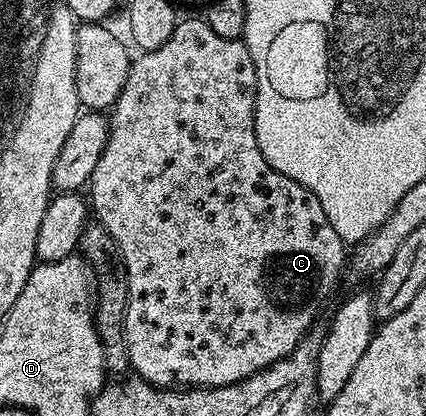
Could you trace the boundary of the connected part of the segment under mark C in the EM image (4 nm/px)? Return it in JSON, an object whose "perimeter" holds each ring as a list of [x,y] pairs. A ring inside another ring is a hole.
{"perimeter":[[[183,17],[179,21],[178,27],[172,32],[172,36],[164,44],[160,44],[160,48],[148,50],[139,53],[137,57],[130,63],[130,71],[128,72],[128,80],[124,82],[124,88],[120,92],[120,96],[114,102],[112,109],[109,111],[110,119],[110,135],[108,136],[108,144],[104,144],[104,152],[100,156],[100,164],[96,164],[96,172],[92,172],[88,183],[89,201],[92,203],[92,214],[96,217],[97,225],[104,227],[112,236],[112,240],[118,246],[118,258],[120,259],[121,269],[124,271],[126,279],[126,324],[124,327],[124,337],[126,340],[126,356],[128,366],[137,377],[151,382],[154,386],[163,388],[205,388],[207,386],[227,386],[228,384],[236,384],[243,382],[248,376],[252,376],[256,372],[266,370],[272,364],[276,364],[282,358],[288,358],[294,353],[303,338],[315,329],[318,313],[322,310],[322,305],[329,300],[334,294],[334,289],[338,286],[338,281],[342,278],[342,269],[345,271],[348,266],[348,246],[342,241],[340,236],[336,236],[336,228],[332,228],[332,224],[328,224],[328,216],[324,216],[324,208],[320,208],[320,200],[307,186],[301,186],[296,180],[292,180],[288,176],[284,176],[284,172],[276,172],[276,168],[272,168],[272,164],[268,164],[264,160],[264,156],[260,152],[260,144],[256,140],[256,128],[254,127],[254,101],[258,98],[258,77],[256,76],[256,68],[252,56],[248,52],[245,41],[242,40],[224,40],[224,36],[216,36],[216,32],[212,32],[212,28],[208,28],[208,24],[201,17],[186,18]]]}

